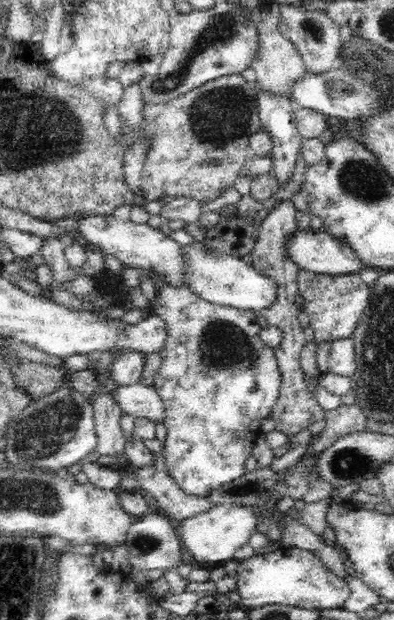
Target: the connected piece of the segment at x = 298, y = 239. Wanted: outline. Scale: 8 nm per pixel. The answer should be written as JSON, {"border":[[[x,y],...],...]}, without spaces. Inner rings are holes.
{"border":[[[296,230],[288,244],[288,255],[302,269],[334,277],[358,275],[369,268],[350,245],[325,230]]]}

